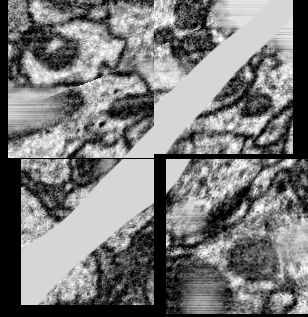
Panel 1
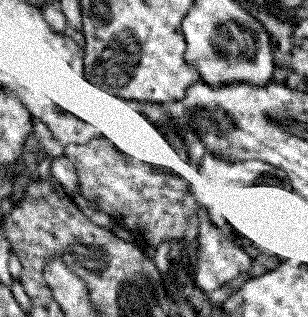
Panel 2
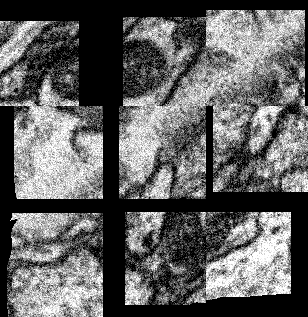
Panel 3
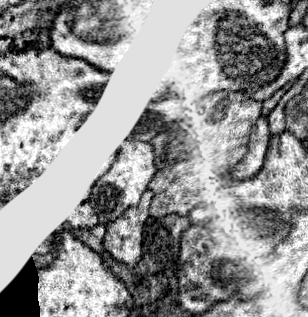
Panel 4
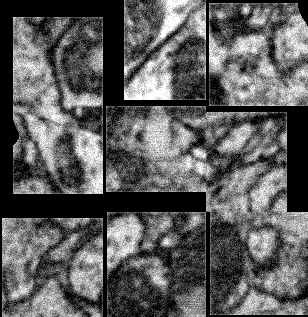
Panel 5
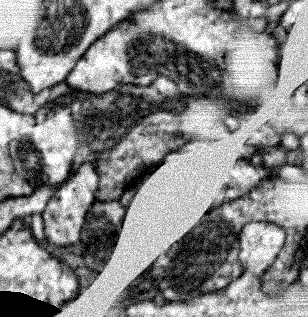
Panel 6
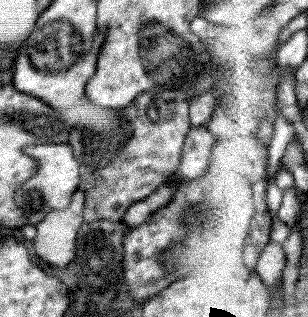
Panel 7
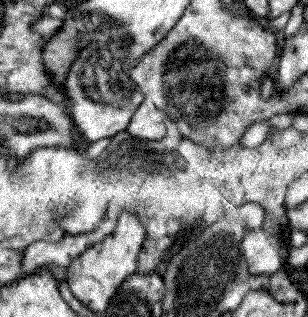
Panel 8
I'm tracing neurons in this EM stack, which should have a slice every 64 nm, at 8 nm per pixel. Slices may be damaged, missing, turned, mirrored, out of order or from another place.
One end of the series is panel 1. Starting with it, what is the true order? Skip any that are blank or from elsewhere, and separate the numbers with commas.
1, 2, 4, 7, 3, 6, 8, 5

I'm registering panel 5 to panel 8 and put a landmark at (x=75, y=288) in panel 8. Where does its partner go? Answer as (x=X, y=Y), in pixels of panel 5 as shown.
(x=75, y=284)

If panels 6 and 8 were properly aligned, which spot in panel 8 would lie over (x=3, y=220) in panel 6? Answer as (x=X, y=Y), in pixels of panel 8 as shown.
(x=25, y=264)

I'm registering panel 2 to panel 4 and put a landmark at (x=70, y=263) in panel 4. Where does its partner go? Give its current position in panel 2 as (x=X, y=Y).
(x=289, y=282)

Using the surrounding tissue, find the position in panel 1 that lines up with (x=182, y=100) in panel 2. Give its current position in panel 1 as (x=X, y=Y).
(x=152, y=95)

